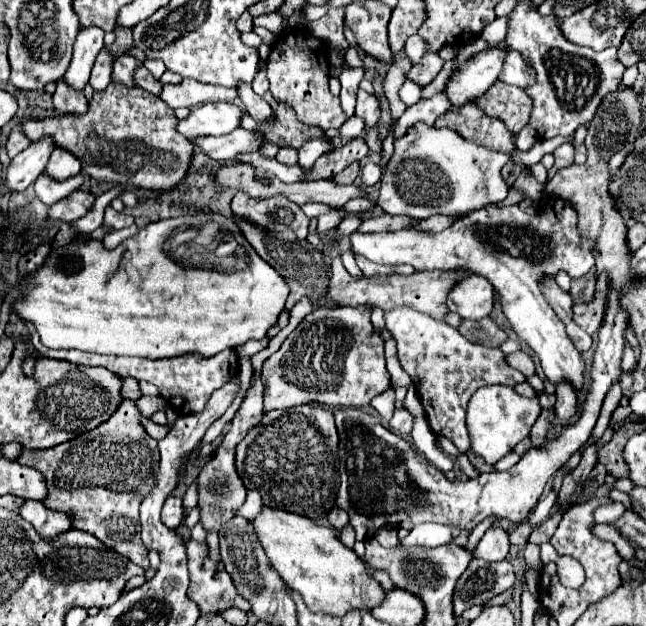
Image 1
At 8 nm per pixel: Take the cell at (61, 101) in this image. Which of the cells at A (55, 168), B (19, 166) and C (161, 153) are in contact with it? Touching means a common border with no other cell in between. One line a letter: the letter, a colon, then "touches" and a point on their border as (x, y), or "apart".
A: apart
B: apart
C: touches (73, 113)

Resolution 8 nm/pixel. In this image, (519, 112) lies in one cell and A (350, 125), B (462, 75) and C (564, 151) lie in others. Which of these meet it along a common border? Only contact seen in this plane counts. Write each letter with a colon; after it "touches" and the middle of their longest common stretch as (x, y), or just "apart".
A: apart
B: touches (485, 92)
C: apart

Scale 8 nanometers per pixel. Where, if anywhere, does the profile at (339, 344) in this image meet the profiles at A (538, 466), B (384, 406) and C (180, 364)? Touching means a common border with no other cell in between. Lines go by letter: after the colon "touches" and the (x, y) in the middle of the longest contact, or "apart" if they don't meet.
A: touches (352, 407)
B: touches (378, 394)
C: apart

